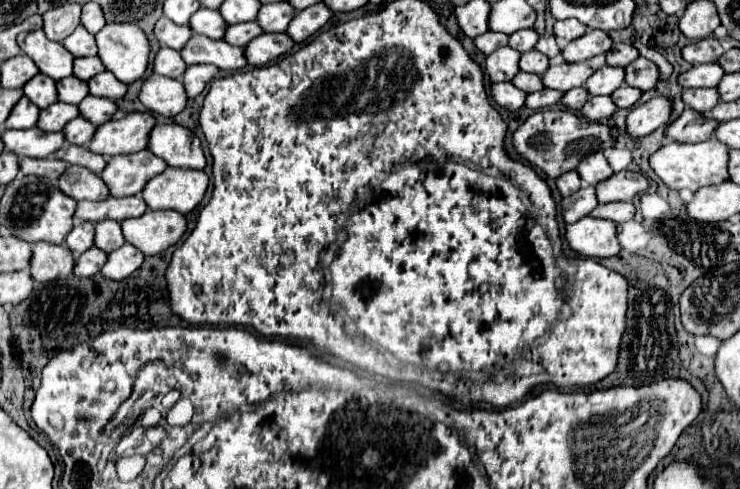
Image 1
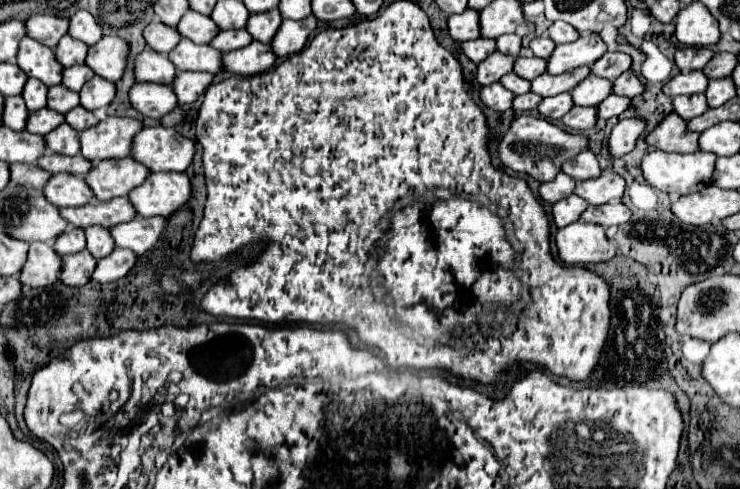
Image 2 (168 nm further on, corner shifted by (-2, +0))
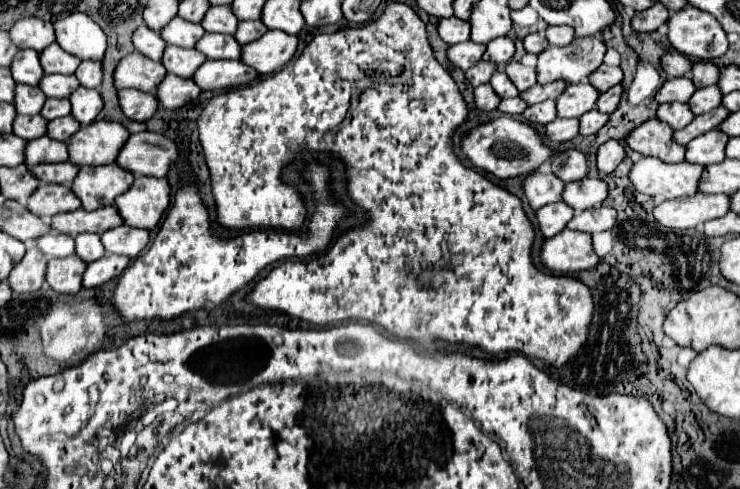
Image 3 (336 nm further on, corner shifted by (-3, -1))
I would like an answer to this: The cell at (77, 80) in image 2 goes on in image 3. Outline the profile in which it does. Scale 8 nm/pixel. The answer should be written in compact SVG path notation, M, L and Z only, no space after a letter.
M44 75L40 81L40 89L46 97L68 97L78 87L80 83L76 83L76 75Z

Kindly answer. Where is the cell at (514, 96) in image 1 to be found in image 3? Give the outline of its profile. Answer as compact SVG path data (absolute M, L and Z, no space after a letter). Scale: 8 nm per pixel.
M488 83L474 89L474 99L476 99L476 107L482 109L482 111L494 111L502 101L496 95L496 91L492 91L492 87Z

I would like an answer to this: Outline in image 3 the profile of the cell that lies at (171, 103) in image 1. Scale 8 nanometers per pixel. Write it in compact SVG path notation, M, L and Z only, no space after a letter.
M124 89L118 93L118 97L124 115L132 121L148 121L158 111L158 101L154 99L154 93Z

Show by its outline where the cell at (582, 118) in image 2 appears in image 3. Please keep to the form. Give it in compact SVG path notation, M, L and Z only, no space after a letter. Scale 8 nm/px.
M558 117L558 119L554 119L552 123L546 125L546 135L556 143L574 139L578 135L578 131L580 131L580 121L578 119L560 119Z

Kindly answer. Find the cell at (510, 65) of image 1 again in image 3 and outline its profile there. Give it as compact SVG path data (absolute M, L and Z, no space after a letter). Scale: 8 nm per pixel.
M480 61L480 63L476 63L474 67L470 67L470 69L466 71L466 79L468 79L474 87L478 87L478 85L482 85L482 83L488 83L490 77L492 77L492 73L494 73L496 69L498 69L496 63Z

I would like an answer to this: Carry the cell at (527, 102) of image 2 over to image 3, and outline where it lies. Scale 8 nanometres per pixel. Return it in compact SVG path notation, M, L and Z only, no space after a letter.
M512 97L512 99L502 99L498 109L508 115L522 115L526 111L526 107L528 107L528 103L524 103L520 97Z

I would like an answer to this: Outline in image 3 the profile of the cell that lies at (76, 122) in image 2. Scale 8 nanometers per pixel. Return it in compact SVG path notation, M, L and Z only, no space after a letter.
M72 115L60 117L56 121L48 123L48 135L52 139L60 139L60 141L68 141L70 135L74 135L80 129L80 123L76 123L76 119L72 119Z

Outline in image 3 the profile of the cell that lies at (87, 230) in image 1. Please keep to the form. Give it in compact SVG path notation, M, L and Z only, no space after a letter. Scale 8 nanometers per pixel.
M48 233L48 235L40 237L36 243L38 243L40 251L48 259L52 259L52 257L68 257L68 255L76 253L76 241L74 241L74 237L64 235L64 233L58 233L58 235L50 235Z

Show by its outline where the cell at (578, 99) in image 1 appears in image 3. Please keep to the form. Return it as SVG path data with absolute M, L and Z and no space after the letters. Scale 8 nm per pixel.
M548 99L548 101L542 101L542 103L530 105L522 115L530 123L542 123L542 125L546 125L552 119L556 119L556 101Z

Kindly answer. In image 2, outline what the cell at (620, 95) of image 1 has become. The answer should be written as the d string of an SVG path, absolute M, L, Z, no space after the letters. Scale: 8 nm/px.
M609 94L599 106L597 106L597 118L609 120L613 116L619 116L621 112L625 112L629 108L629 98L619 98L615 94Z

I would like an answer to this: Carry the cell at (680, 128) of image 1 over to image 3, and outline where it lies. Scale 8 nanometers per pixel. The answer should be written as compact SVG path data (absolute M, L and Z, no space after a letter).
M650 119L638 129L634 129L626 143L642 155L652 155L666 163L680 163L684 161L686 147L676 143L672 135L674 135L672 127L660 123L660 119Z

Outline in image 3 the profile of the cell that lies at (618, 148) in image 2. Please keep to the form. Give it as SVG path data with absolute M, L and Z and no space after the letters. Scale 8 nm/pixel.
M610 139L606 141L604 145L600 145L598 149L598 157L596 157L596 167L598 171L602 171L604 175L606 173L612 173L620 161L626 157L626 151L624 151L624 145L616 139Z

